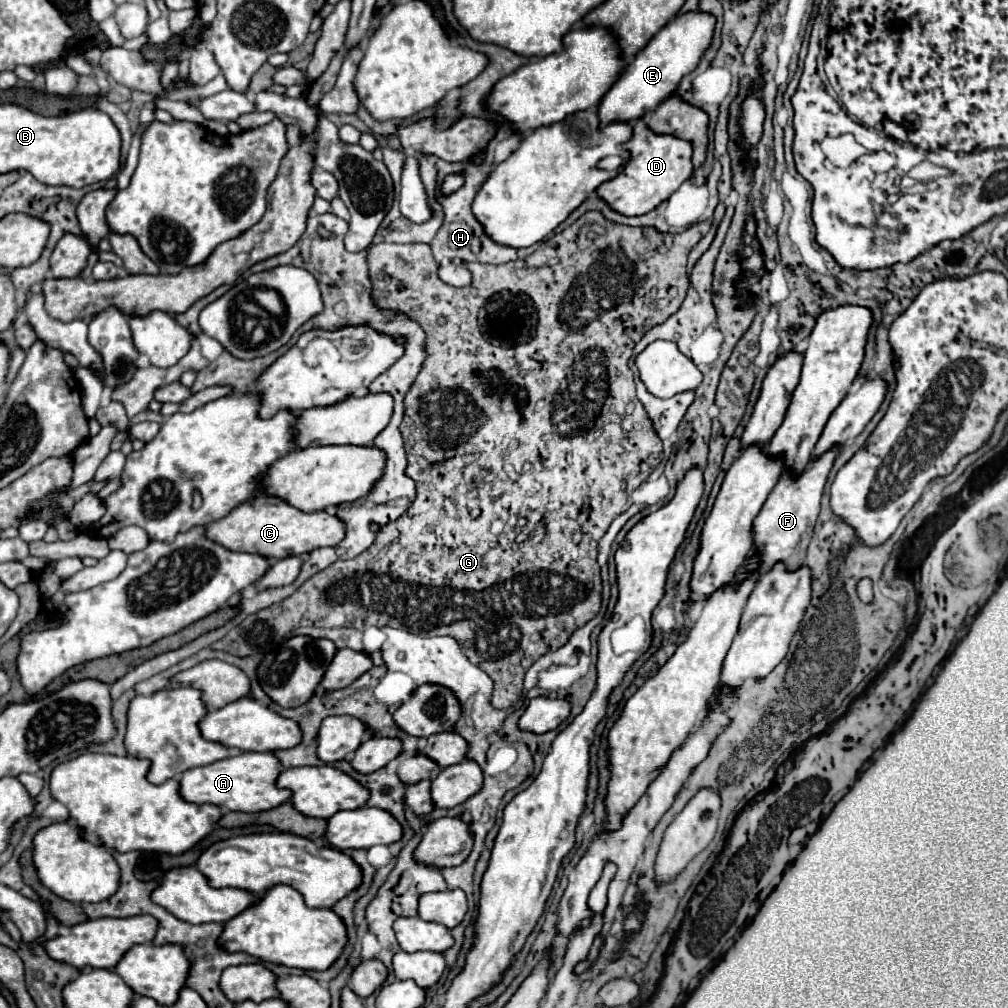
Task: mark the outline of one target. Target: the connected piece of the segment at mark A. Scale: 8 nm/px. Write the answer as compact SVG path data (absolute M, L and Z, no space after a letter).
M242 752L208 766L190 768L182 774L180 796L192 804L214 804L234 812L262 812L290 800L290 790L276 788L280 762L272 752Z

